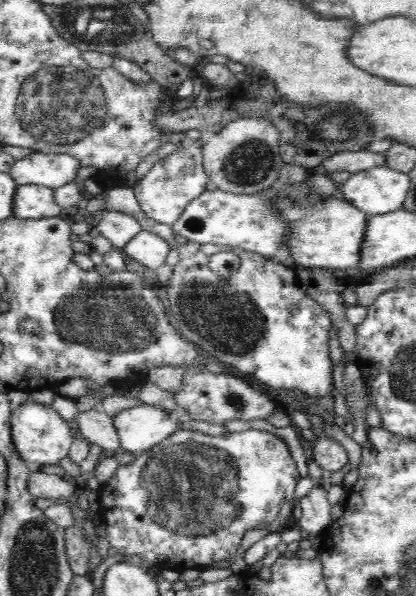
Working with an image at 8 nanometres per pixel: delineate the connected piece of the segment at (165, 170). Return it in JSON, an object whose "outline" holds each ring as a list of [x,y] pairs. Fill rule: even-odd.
{"outline":[[[185,139],[180,142],[181,149],[160,159],[133,186],[136,199],[142,212],[160,224],[178,221],[190,203],[199,199],[205,190],[207,176],[203,165],[203,145],[200,139]]]}

